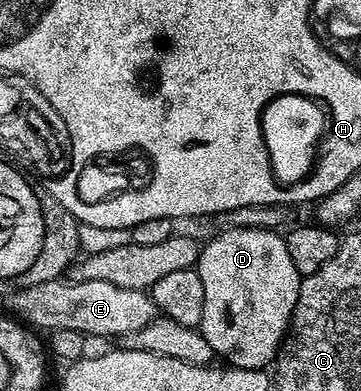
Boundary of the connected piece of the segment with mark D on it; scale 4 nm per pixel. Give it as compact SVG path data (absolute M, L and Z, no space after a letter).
M233 228L232 230L220 230L218 234L211 235L202 243L199 251L199 260L197 269L201 276L201 289L205 291L205 309L201 312L201 320L198 329L209 340L209 348L220 359L224 358L227 366L235 366L238 370L261 370L270 367L275 361L275 355L278 354L283 339L291 324L291 314L295 311L297 296L299 295L299 283L301 275L297 268L293 268L293 259L289 257L289 248L287 247L286 237L282 233L273 230L263 230L262 228Z

